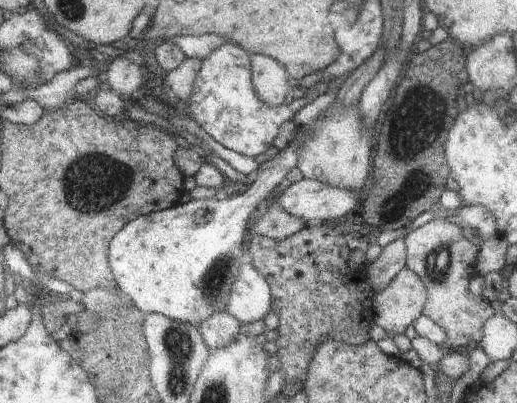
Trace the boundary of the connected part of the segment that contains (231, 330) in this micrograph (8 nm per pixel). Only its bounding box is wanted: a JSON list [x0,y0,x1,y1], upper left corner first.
[200,312,242,351]

